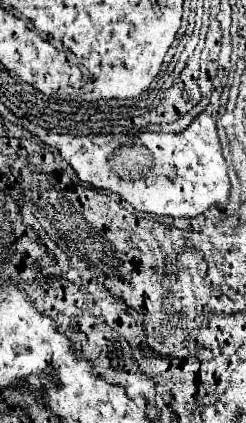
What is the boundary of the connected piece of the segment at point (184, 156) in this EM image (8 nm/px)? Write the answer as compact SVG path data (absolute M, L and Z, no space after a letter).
M213 92L211 102L207 108L179 134L163 134L163 132L143 132L143 134L123 134L113 126L111 116L91 116L89 122L89 134L57 134L57 130L49 130L49 126L33 126L29 118L17 118L17 126L29 130L35 136L41 136L41 140L49 146L55 146L61 152L61 158L75 168L77 178L83 182L91 182L93 188L109 190L125 198L135 210L151 212L151 214L167 214L173 218L183 216L195 216L203 214L211 206L223 206L229 198L229 176L227 176L227 164L221 154L221 144L215 128L219 110L219 94Z

